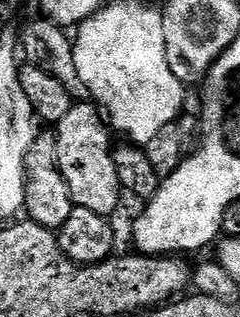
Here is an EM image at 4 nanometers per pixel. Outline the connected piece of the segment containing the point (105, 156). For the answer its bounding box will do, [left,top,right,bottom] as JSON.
[54,101,121,219]

